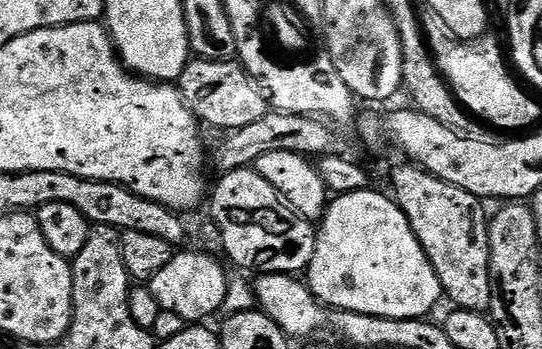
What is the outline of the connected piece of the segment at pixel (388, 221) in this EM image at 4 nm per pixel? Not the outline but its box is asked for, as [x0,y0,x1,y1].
[305,190,443,320]

